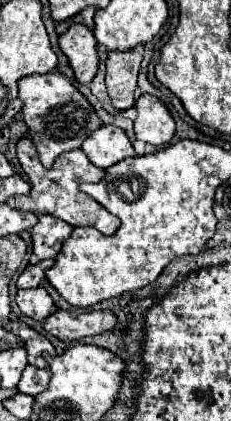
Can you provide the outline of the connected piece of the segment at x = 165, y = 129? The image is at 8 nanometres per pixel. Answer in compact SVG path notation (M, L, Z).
M140 94L136 100L136 112L134 132L138 140L154 146L164 146L172 140L174 118L156 96Z

